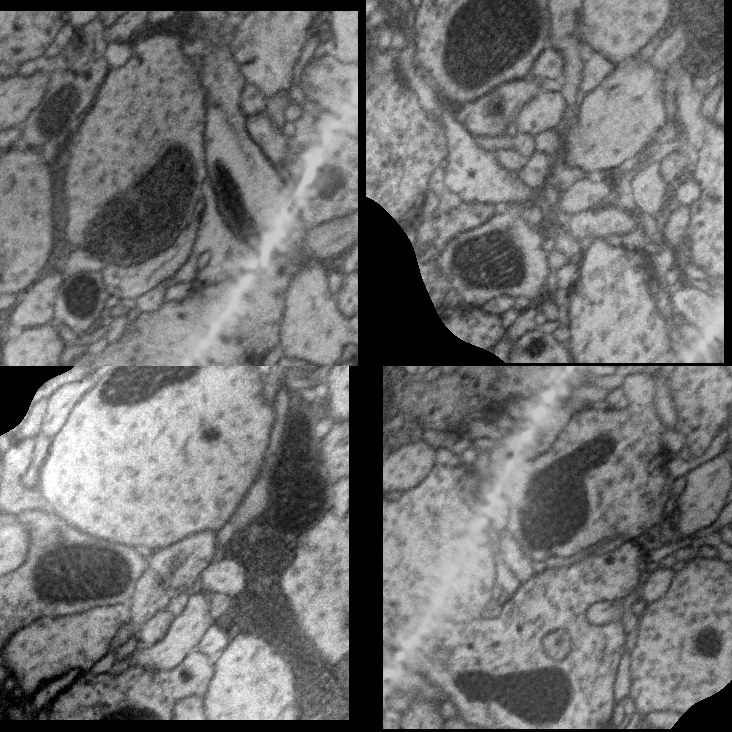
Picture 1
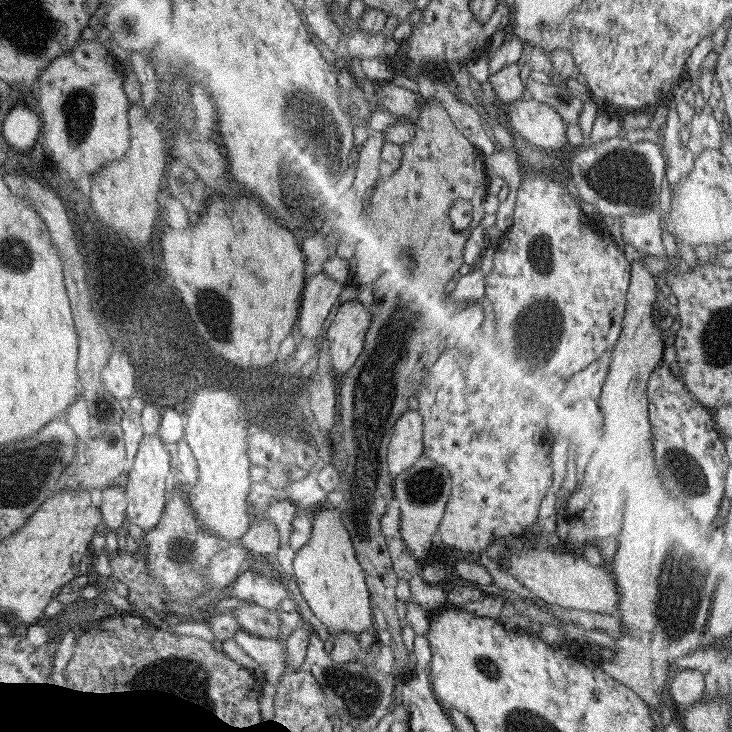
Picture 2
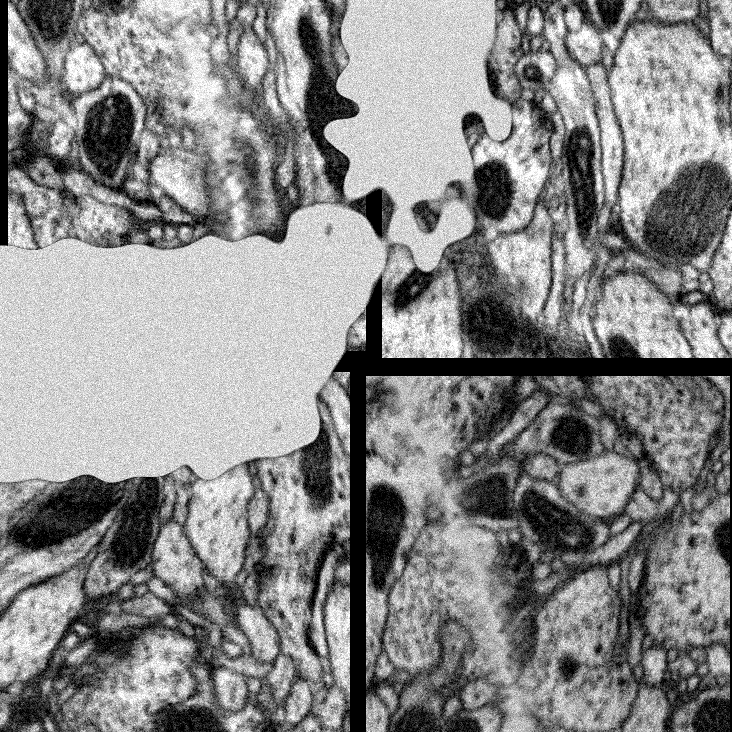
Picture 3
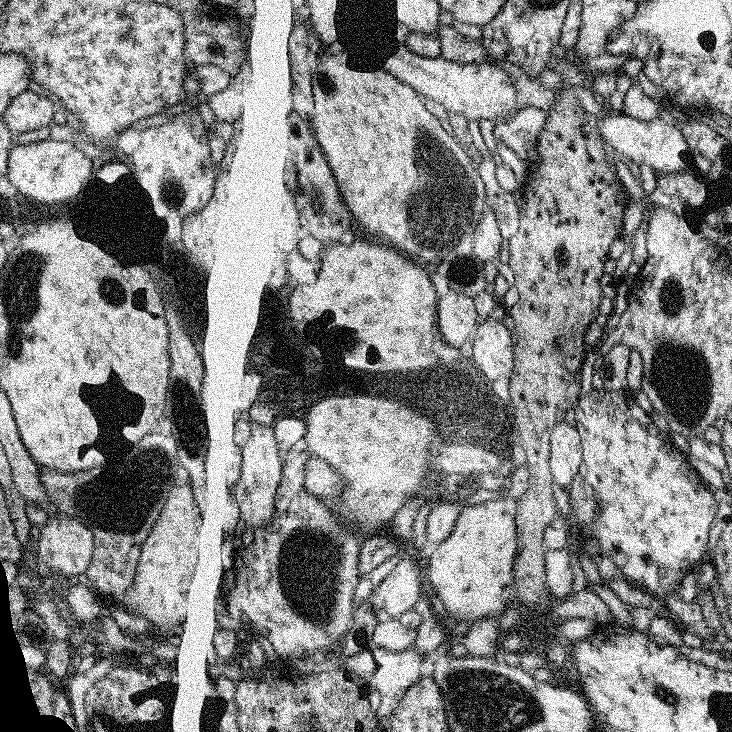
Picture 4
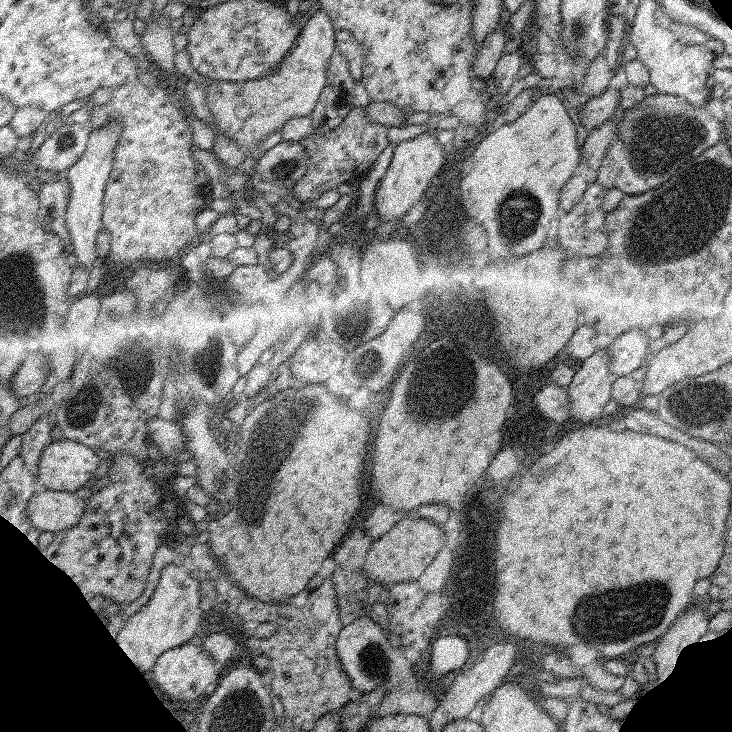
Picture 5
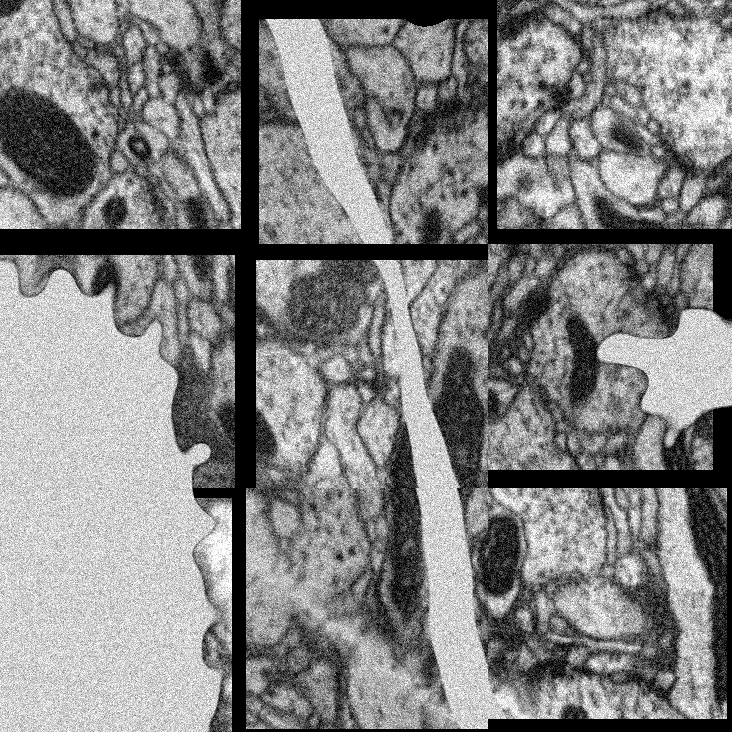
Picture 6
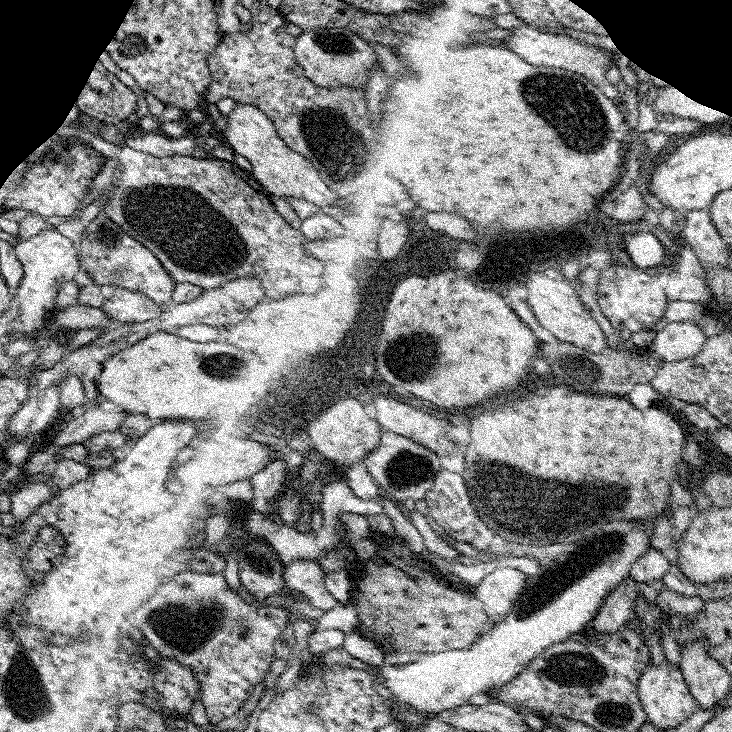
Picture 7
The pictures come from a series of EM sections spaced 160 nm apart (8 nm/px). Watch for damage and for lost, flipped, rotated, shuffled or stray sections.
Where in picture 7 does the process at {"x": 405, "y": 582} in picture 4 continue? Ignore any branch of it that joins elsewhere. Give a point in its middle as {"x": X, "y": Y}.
{"x": 128, "y": 306}

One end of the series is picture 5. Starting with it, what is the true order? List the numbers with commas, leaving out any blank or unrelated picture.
5, 7, 1, 4, 2, 6, 3

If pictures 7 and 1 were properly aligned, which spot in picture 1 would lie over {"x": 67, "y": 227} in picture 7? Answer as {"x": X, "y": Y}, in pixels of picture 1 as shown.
{"x": 460, "y": 160}

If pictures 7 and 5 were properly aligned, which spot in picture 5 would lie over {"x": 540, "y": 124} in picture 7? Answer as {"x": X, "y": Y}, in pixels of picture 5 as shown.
{"x": 629, "y": 586}

